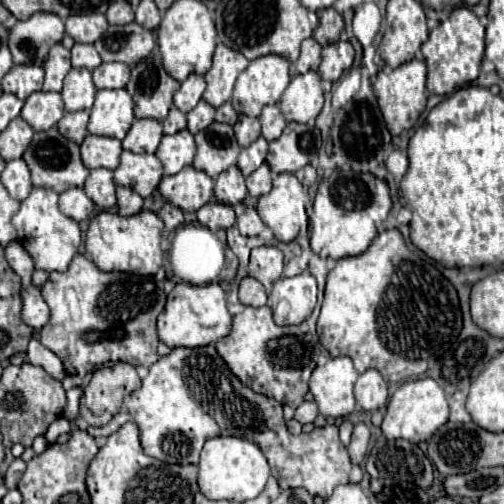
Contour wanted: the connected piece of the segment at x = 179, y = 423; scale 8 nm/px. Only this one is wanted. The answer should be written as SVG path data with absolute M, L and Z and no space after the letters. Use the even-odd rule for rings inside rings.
M214 344L202 348L172 348L168 356L162 356L156 364L150 366L148 376L142 380L142 386L134 390L128 398L124 398L124 408L130 412L132 420L140 428L140 442L148 456L160 458L168 464L198 464L198 454L208 438L216 436L238 436L252 444L256 444L266 456L272 476L278 480L280 488L306 488L312 496L330 498L334 488L340 484L348 484L350 474L350 458L346 446L338 438L338 426L322 426L314 428L310 434L294 436L286 430L286 422L282 416L282 406L264 394L258 394L244 386L226 366L226 362L216 352Z

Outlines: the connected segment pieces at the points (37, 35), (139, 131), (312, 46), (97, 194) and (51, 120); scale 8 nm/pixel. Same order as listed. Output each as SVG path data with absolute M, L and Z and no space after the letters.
M36 12L10 28L8 48L14 64L42 64L48 50L64 38L64 22L50 12Z
M134 120L130 134L122 140L124 150L138 154L154 154L162 140L162 124L158 120Z
M306 38L302 42L302 50L300 50L298 60L294 60L290 64L290 76L306 74L308 70L318 70L318 66L320 66L320 52L322 52L322 46L314 38Z
M94 168L84 184L84 192L102 210L112 210L116 206L116 184L112 180L112 170Z
M32 92L20 110L20 118L24 118L36 132L50 130L62 116L64 104L58 92Z

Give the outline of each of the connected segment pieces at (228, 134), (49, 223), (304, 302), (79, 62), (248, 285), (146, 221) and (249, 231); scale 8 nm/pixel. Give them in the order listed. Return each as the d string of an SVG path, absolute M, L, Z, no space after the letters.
M212 122L206 130L194 136L194 142L198 150L192 166L206 172L210 178L216 178L220 172L234 166L240 154L234 130L228 124Z
M34 188L30 196L20 202L20 210L12 216L12 224L18 232L18 242L32 256L34 266L46 272L64 272L82 240L78 222L60 212L60 194L48 188Z
M310 272L276 280L268 296L268 306L274 312L274 322L278 326L302 324L312 314L316 296L316 278Z
M74 44L74 48L72 48L72 66L74 68L94 70L100 64L102 64L102 60L92 44Z
M244 278L240 282L240 302L244 306L264 306L266 304L266 290L254 278Z
M142 210L134 216L120 216L112 212L100 212L92 218L86 234L86 252L94 264L104 272L128 272L138 276L154 276L162 266L160 234L164 222L150 210Z
M246 208L242 216L238 216L238 230L242 236L258 236L264 230L264 222L260 220L256 208Z

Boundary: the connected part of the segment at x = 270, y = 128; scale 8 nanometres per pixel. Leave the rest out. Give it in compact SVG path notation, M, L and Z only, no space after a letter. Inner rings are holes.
M274 104L274 106L264 106L264 110L262 110L262 114L258 116L258 120L260 120L260 124L262 124L262 136L264 136L268 142L276 140L276 138L282 134L284 126L286 126L286 120L284 120L282 110L280 110L278 104Z

